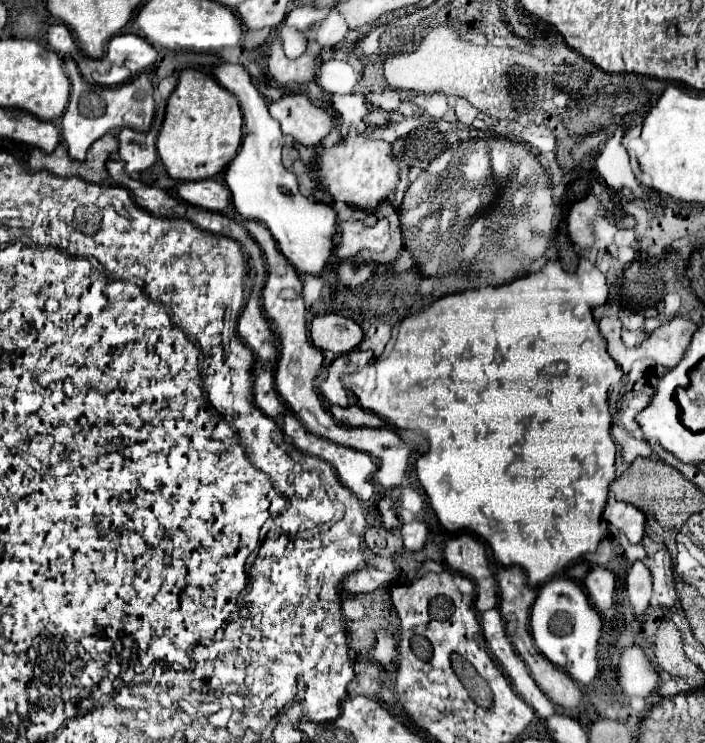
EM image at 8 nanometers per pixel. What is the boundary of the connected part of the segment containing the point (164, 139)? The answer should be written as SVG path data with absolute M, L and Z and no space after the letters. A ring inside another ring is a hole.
M185 69L167 101L165 121L157 137L157 153L169 177L175 181L201 181L215 177L235 159L241 139L243 119L237 99L211 75L199 69Z

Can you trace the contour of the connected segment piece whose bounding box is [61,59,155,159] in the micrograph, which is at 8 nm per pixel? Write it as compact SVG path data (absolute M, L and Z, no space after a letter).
M67 61L65 63L67 75L71 79L71 95L69 95L69 105L63 113L61 119L61 135L69 147L69 155L73 159L85 159L87 149L101 139L105 133L113 131L113 129L121 129L125 127L123 115L129 111L133 115L139 115L143 119L143 129L151 127L153 121L153 113L155 113L155 103L151 97L151 81L147 77L147 73L141 73L137 79L119 85L119 87L93 87L89 83L85 83L85 79L81 77L75 61Z

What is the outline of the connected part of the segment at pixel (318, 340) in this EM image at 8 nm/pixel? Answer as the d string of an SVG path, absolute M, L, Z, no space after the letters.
M325 313L317 315L311 323L311 341L321 351L333 351L335 355L343 355L353 351L363 337L361 327L347 317Z

